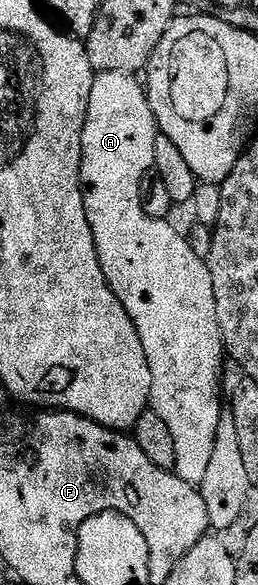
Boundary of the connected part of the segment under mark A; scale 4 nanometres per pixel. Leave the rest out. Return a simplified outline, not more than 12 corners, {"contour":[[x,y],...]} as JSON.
{"contour":[[98,72],[81,183],[99,266],[151,366],[150,409],[200,486],[223,341],[208,263],[143,214],[159,129]]}

